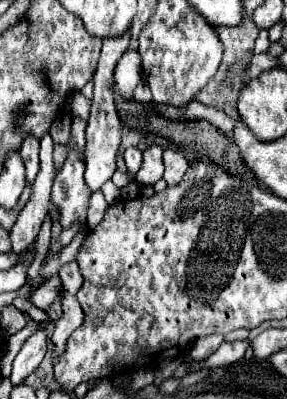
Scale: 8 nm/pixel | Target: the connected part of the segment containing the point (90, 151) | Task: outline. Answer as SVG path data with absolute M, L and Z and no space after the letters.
M125 31L119 37L103 39L101 59L97 65L97 73L93 77L95 95L93 95L91 117L89 117L89 125L87 125L87 149L85 149L85 165L87 165L85 183L89 185L91 191L97 191L115 173L115 153L117 153L117 147L121 143L121 119L119 119L115 103L113 103L113 71L115 71L119 57L127 51L129 43L131 43L129 31Z

